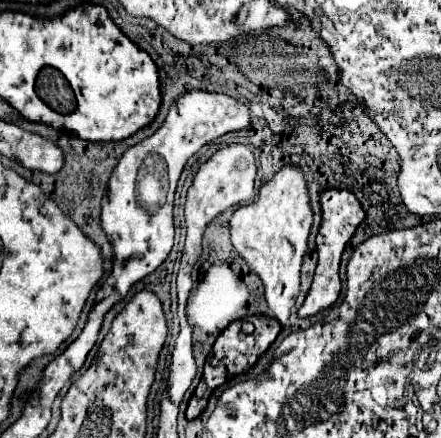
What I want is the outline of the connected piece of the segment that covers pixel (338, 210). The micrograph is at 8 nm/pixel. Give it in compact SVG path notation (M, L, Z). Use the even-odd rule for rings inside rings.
M324 189L320 193L320 207L322 207L322 223L320 223L320 231L316 235L316 251L318 251L318 267L316 267L316 275L314 275L314 283L306 295L304 305L298 309L300 317L310 317L316 315L322 309L328 309L340 293L340 277L338 277L338 267L340 267L340 257L342 251L346 247L346 243L350 241L350 237L354 235L356 227L364 221L364 211L358 203L358 199L350 193L350 191L342 191L342 189Z

